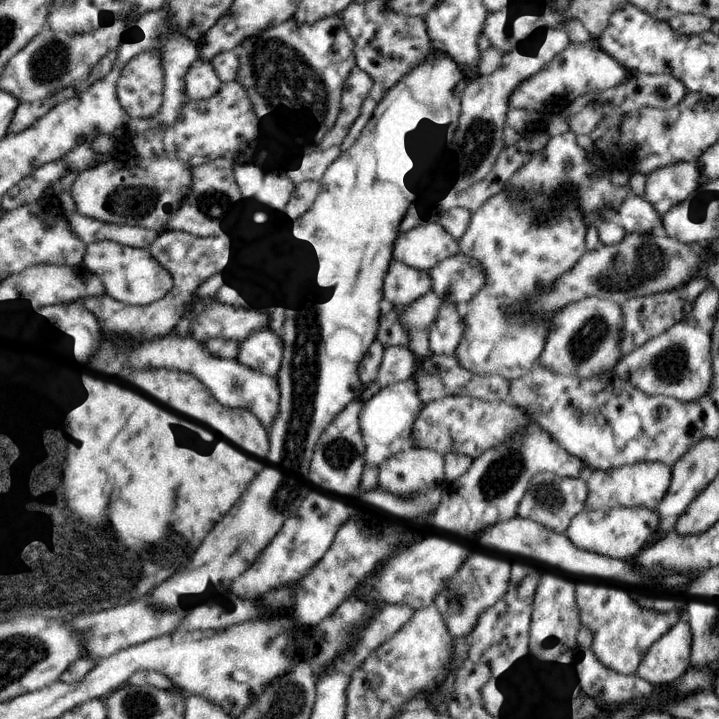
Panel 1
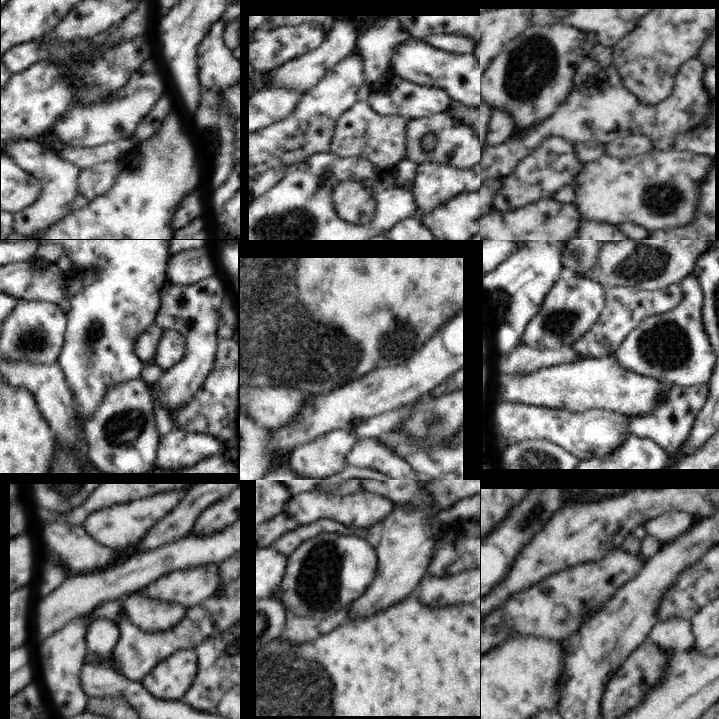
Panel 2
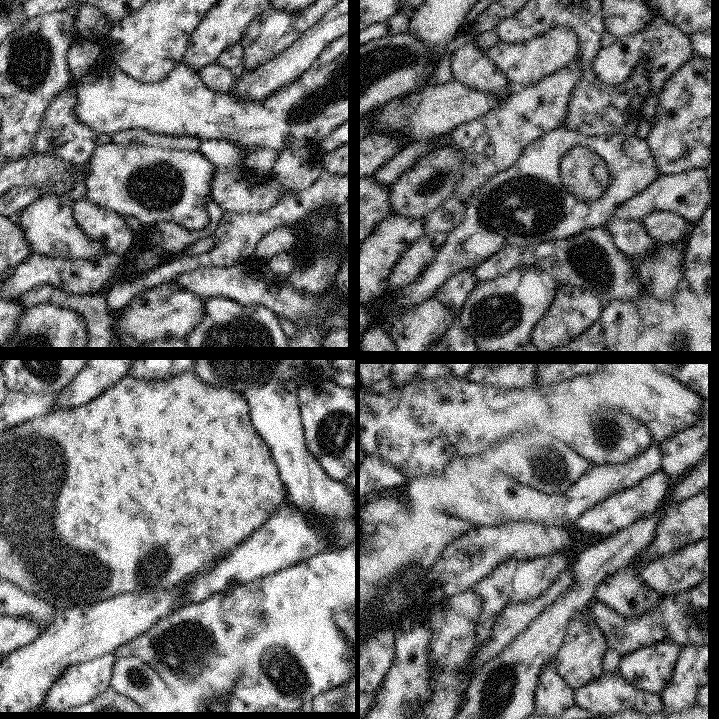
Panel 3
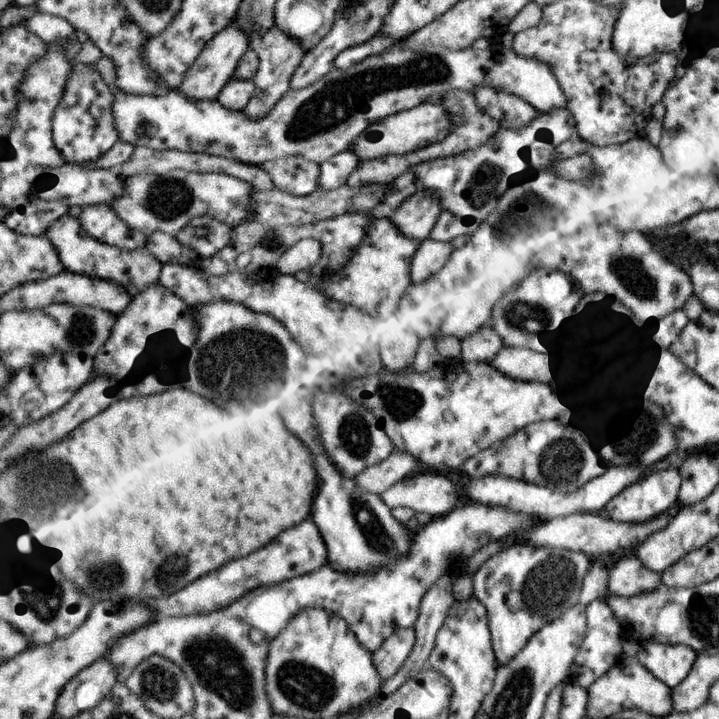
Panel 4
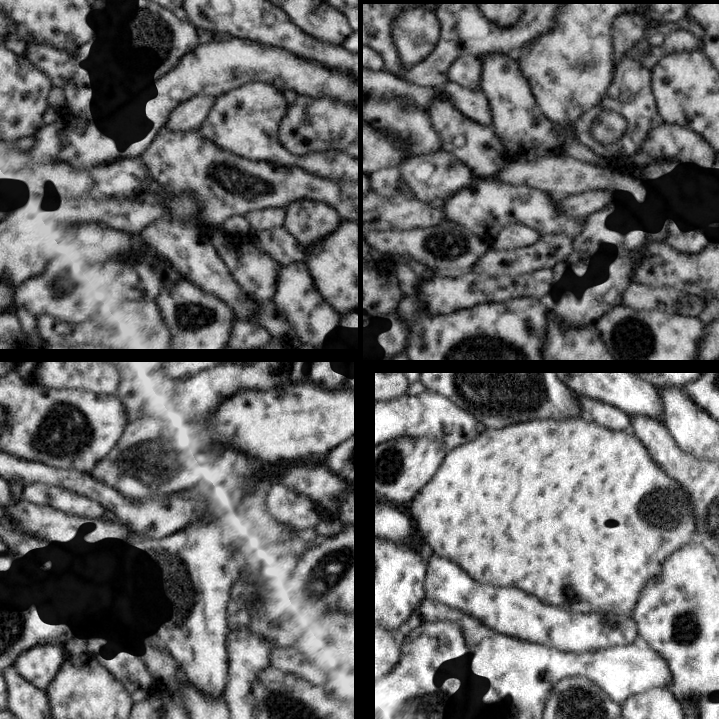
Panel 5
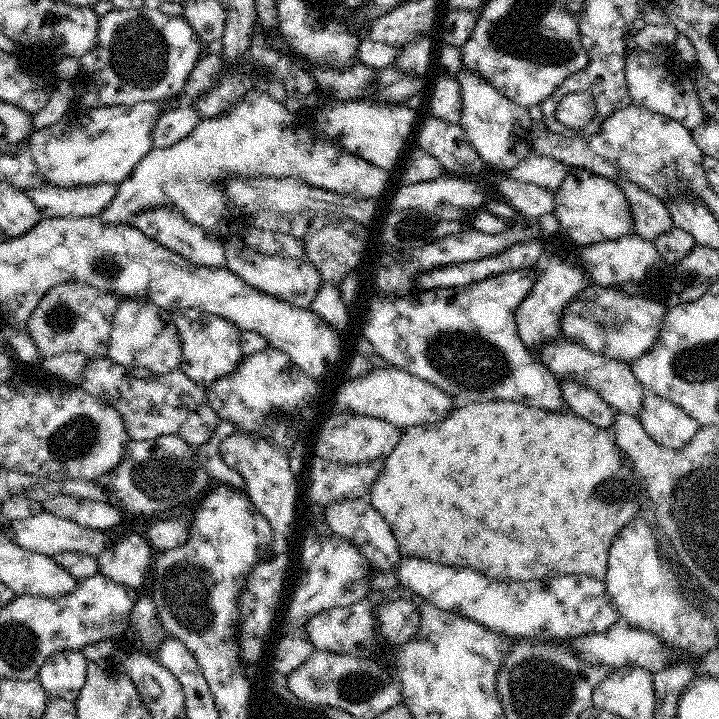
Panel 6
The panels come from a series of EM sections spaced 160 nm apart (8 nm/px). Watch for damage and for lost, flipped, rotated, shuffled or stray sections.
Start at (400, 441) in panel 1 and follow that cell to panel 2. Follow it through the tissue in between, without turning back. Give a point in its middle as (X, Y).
(195, 310)

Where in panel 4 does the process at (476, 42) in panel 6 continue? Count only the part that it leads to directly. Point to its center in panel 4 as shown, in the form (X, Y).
(87, 1)

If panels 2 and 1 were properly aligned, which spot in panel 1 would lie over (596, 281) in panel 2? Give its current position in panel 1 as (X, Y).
(610, 294)

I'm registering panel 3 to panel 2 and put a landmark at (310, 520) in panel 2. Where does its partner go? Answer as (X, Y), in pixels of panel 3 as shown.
(28, 278)

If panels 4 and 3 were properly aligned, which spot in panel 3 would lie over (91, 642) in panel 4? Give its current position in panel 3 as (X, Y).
(70, 645)

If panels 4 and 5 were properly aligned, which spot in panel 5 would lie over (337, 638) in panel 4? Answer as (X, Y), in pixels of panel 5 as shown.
(409, 663)

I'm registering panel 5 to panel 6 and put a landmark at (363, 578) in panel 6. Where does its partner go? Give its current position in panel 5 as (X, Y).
(406, 604)

